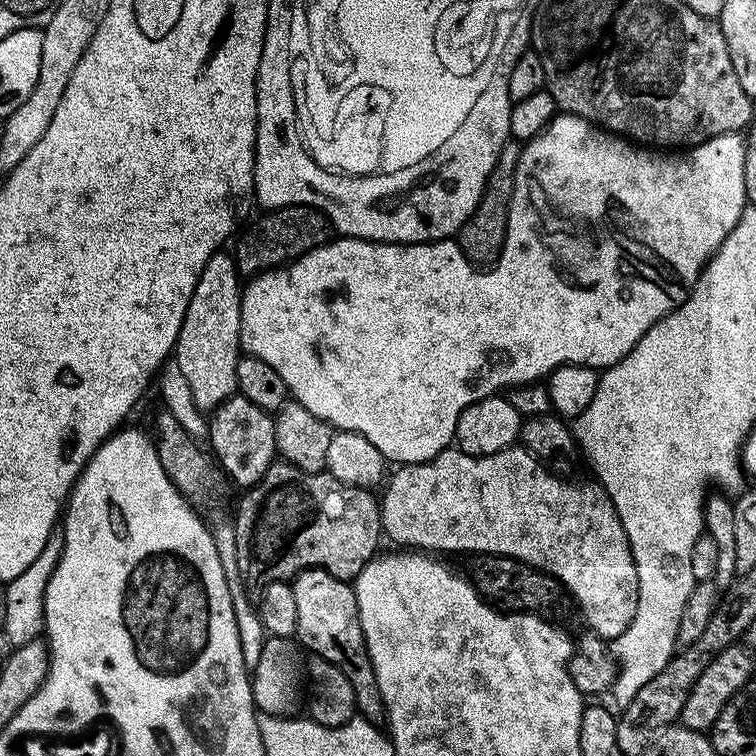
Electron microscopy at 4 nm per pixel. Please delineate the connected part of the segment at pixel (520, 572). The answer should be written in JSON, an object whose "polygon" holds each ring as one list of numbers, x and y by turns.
{"polygon":[[477,555,472,564,470,579,477,594,489,604,506,612,534,612,544,620,561,622,574,612,574,601,564,585,548,572,539,572,509,556]]}

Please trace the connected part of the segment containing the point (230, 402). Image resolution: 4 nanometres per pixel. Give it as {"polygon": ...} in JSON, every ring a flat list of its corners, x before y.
{"polygon":[[239,394,228,397,214,409,208,420,206,440,207,443,212,443,210,452,219,471,221,468,234,483,241,484,241,489,247,490,257,484,278,456,275,429,275,419,258,406,254,406,254,402]]}

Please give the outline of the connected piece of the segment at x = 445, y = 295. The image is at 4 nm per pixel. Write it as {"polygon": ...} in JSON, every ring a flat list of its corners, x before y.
{"polygon":[[557,114,533,140,527,141,520,149,520,160,517,162,515,175,516,184,513,186,513,198,509,206,508,229,505,232,504,248,494,264,485,267,483,270,478,270,477,265,472,264,465,258,457,241,452,238,434,240,426,244,381,244,375,240,336,238,327,244,310,250,304,256,300,256,297,260,292,261,291,264,285,264,282,268,271,268,268,272,261,272,259,276,251,277,243,285,240,297,240,347,247,355,254,358,262,358,262,362,267,362,272,369,278,370,279,376,282,377,282,382,286,382,291,399,306,410,310,410,310,414,314,414,319,420,324,420,327,424,331,424,333,429,342,432,357,432,362,438,366,438,366,442,370,442,370,446,378,446,378,450,384,455,385,461,392,462,392,460,397,460,395,463,400,466,405,464,425,464,427,460,433,460,438,453,445,451,453,443,456,435,458,414,462,414,465,406,472,403,474,393,468,387,471,386,472,379,479,372,479,395,494,396,511,388,519,388,521,385,535,385,537,382,543,381,554,369,563,364,581,364,587,368,603,370,609,368,612,364,617,364,626,354,630,354,630,350,634,350,634,346,640,341,642,334,646,334,646,330,650,330,650,326,654,326,659,320,666,318,666,314,670,314,675,308,682,306,686,302,686,298,692,295,692,288,698,282,701,274,704,273,704,267,708,265,708,260,722,246,722,242,730,234,730,230,734,230,734,226,740,220,740,215,742,215,748,204,746,182,744,181,747,153,745,137,738,132,715,136,687,150,657,150,655,147,641,146,625,137,618,136,614,132,591,124,589,120,583,120,580,116]]}

